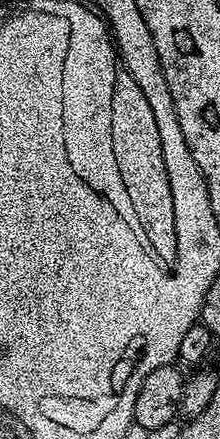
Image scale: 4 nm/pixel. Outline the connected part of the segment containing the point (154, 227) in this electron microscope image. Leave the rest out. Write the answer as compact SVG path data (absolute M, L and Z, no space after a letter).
M119 70L109 102L111 112L110 132L112 151L115 154L121 181L132 202L133 220L141 227L142 235L152 245L153 256L160 259L163 266L172 267L176 259L177 236L176 217L173 216L172 189L169 188L168 173L164 166L163 149L156 117L148 104L148 97L141 92L140 85L128 74Z

